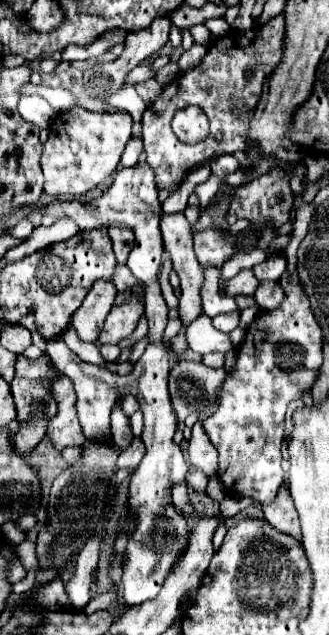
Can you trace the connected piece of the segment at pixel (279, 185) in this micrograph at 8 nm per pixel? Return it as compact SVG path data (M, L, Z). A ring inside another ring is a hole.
M274 167L262 177L236 189L236 199L232 199L232 207L228 207L228 215L234 219L248 219L256 227L266 223L278 227L290 219L292 201L294 195L288 173ZM278 193L284 195L282 203L276 203Z

